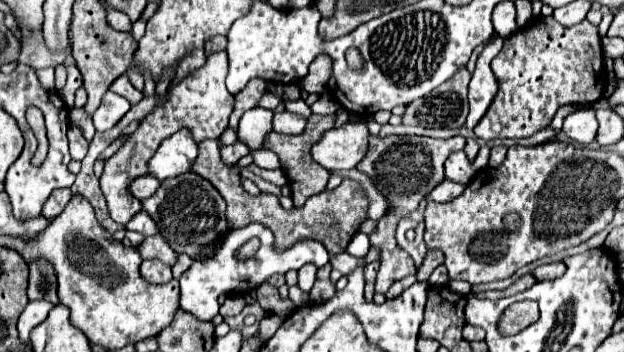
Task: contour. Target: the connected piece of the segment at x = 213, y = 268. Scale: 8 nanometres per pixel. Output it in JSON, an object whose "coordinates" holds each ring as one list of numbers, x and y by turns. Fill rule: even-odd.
{"coordinates":[[251,223,243,229,229,231,221,239,217,253,207,261,193,261,193,267,187,273,183,273,183,277,179,279,179,285,181,285,179,309,183,309,185,313,191,313,193,317,199,317,199,321,211,321,219,311,219,301,217,301,219,295,247,293,251,289,257,289,263,281,267,281,275,273,285,275,291,269,299,271,307,263,313,263,315,267,323,267,327,261,329,261,329,253,319,241,299,241,291,249,281,253,273,247,273,233,261,223],[251,237,257,237,261,241,261,247,251,259,235,261,235,251,241,249]]}

